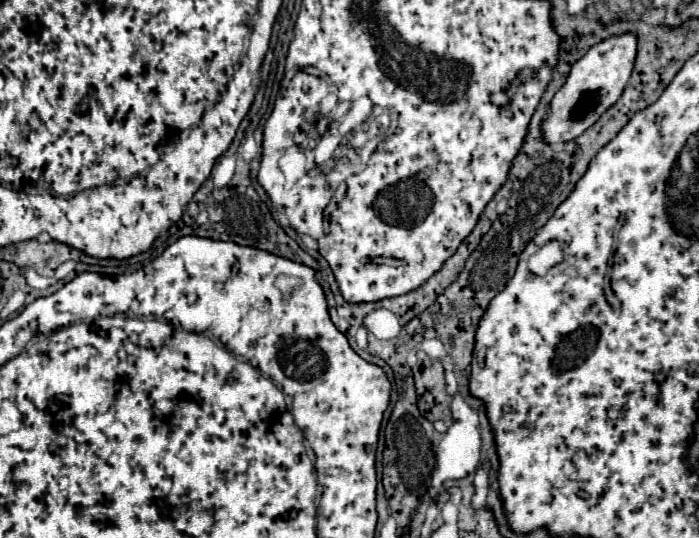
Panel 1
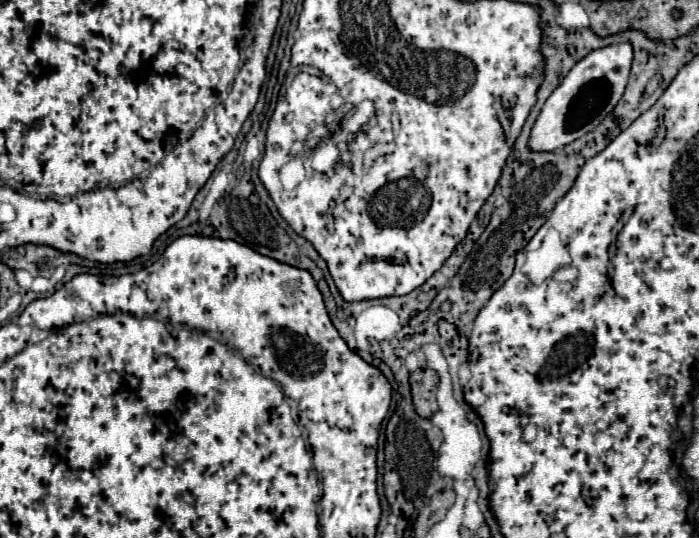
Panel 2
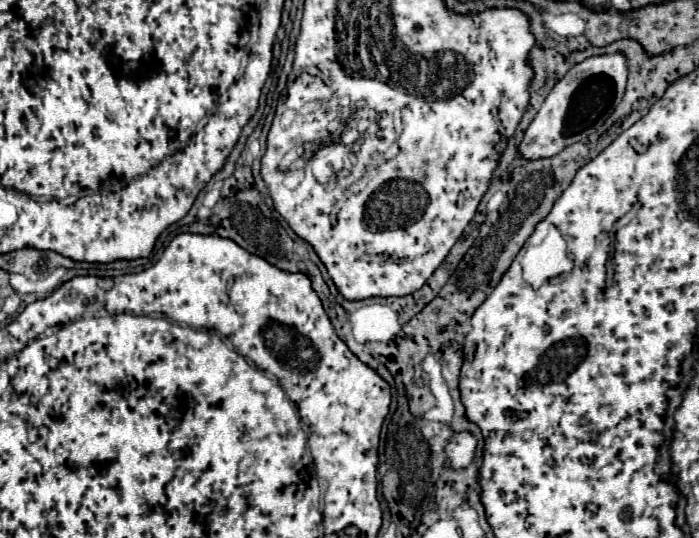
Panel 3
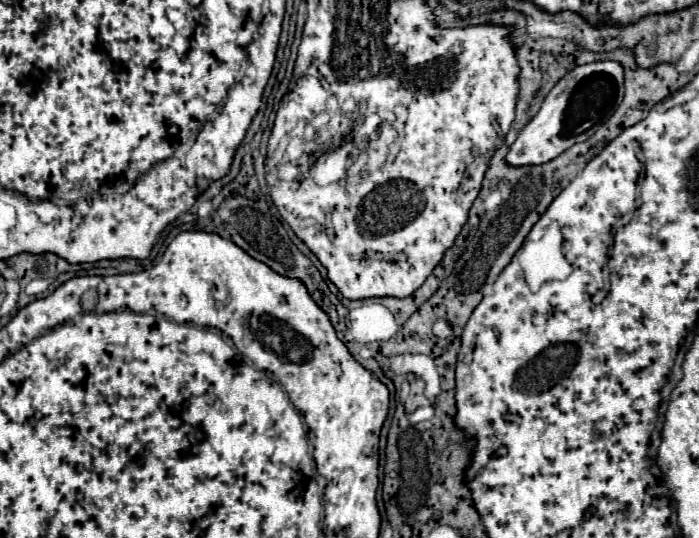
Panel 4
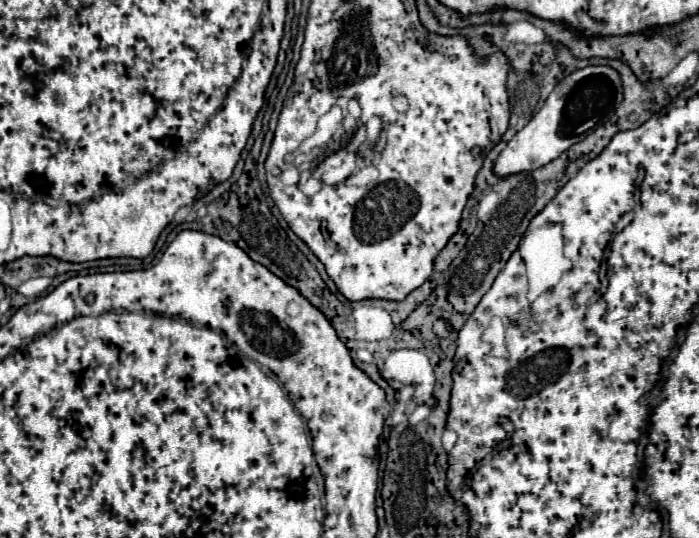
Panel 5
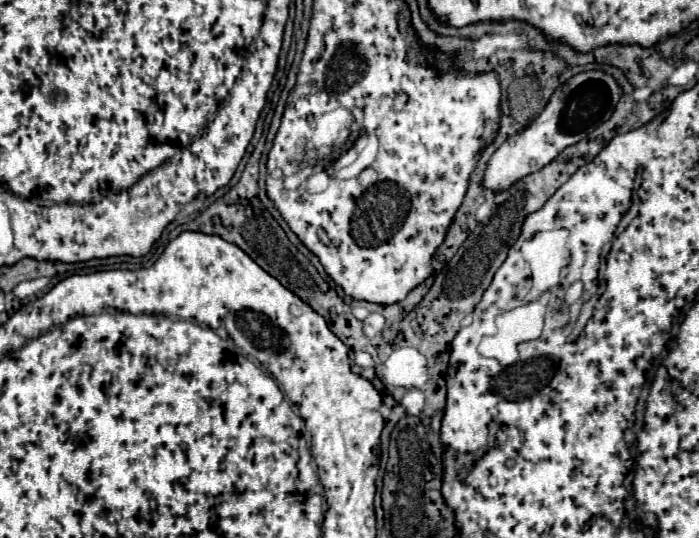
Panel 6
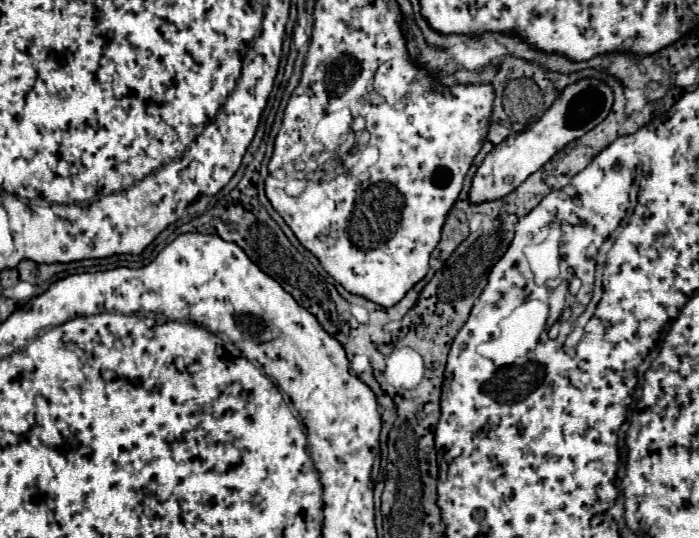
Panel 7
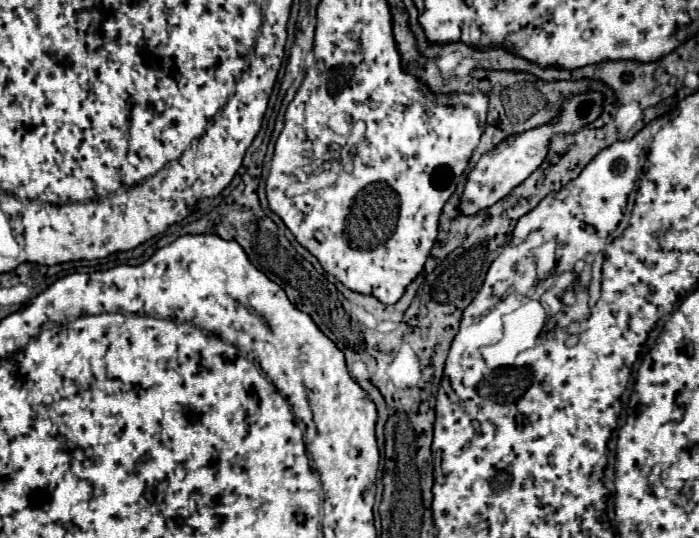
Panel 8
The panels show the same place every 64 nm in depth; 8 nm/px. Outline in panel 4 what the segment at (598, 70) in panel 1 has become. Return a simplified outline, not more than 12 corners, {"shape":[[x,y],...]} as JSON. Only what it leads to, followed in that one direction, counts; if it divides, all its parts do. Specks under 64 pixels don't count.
{"shape":[[616,60],[570,70],[506,162],[544,164],[590,138],[624,96]]}

